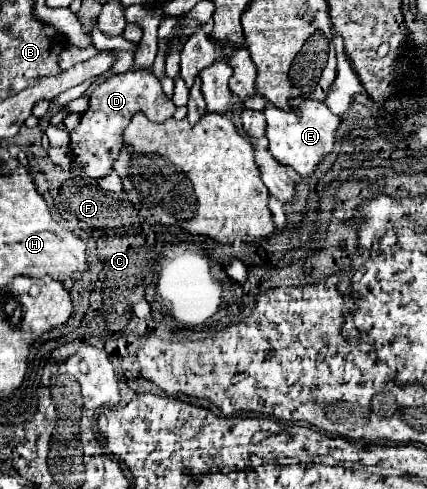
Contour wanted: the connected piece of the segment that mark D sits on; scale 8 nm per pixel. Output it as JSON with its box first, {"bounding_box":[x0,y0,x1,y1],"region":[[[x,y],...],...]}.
{"bounding_box":[71,69,175,179],"region":[[[151,69],[127,71],[121,75],[107,77],[99,87],[91,93],[89,109],[81,115],[81,123],[75,131],[71,131],[71,155],[73,161],[81,167],[83,177],[87,179],[103,179],[113,171],[113,163],[117,161],[121,149],[127,145],[123,141],[123,131],[129,125],[135,113],[145,113],[151,121],[167,121],[175,113],[173,101],[163,93],[159,79]]]}

